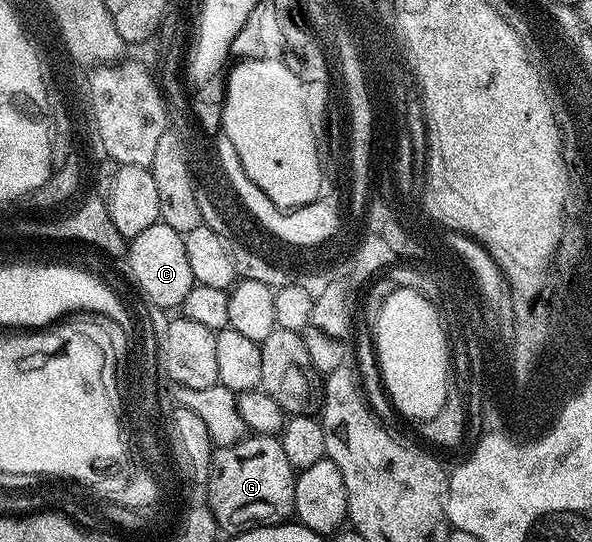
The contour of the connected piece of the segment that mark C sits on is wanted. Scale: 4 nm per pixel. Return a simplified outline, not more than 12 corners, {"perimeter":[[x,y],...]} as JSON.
{"perimeter":[[160,220],[131,239],[127,262],[161,310],[195,285],[184,237]]}

